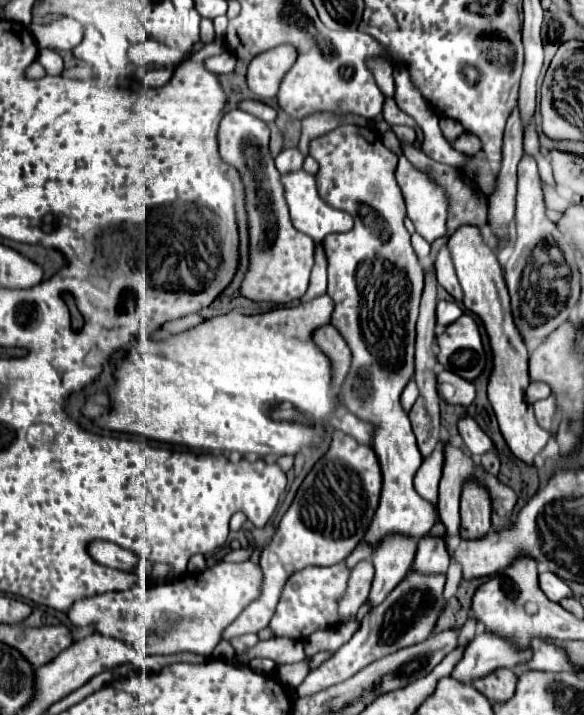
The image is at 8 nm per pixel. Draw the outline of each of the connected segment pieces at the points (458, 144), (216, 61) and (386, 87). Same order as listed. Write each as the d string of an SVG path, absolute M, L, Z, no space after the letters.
M462 133L462 137L458 137L452 147L464 155L470 155L470 157L476 157L482 153L482 145L480 145L480 139L478 135L474 133Z
M225 51L219 56L208 58L206 67L212 73L216 73L216 75L220 75L220 73L232 73L234 67L236 67L236 56L230 51Z
M374 59L368 61L368 65L372 67L374 79L380 87L380 91L384 93L384 97L394 97L394 79L392 79L392 65L384 59Z

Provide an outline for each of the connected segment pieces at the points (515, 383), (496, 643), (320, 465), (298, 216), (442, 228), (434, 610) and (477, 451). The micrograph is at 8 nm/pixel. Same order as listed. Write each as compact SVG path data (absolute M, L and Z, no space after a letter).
M460 227L448 239L448 247L452 253L458 281L464 291L462 303L468 311L476 313L484 321L484 327L488 331L490 345L494 351L494 371L492 371L490 383L488 383L488 399L490 399L494 413L498 417L500 431L502 431L510 451L524 463L534 465L534 459L546 447L550 433L538 425L538 421L534 417L534 409L526 399L526 389L530 385L528 349L526 349L524 339L512 319L510 295L508 295L506 283L504 283L504 271L498 265L494 251L488 245L484 245L480 229L476 229L476 227Z
M478 633L476 639L466 647L460 663L456 663L450 677L470 685L480 677L490 675L498 667L512 667L528 661L530 657L532 649L516 651L516 647L492 633Z
M342 431L332 433L330 451L312 467L300 485L290 509L284 513L272 543L268 543L260 555L260 567L264 573L262 591L234 623L224 629L224 635L212 653L215 659L233 660L236 653L228 641L242 633L258 633L268 627L274 615L278 597L286 579L310 565L336 565L342 563L354 547L362 541L380 499L380 465L376 453L368 445L356 443Z
M304 169L300 171L292 171L292 173L286 173L282 175L281 182L284 187L284 195L288 207L290 207L290 217L292 217L292 225L300 231L300 233L306 233L310 235L316 243L320 243L326 235L330 233L344 233L344 231L350 231L352 225L354 225L354 219L352 215L340 211L340 209L334 209L332 205L328 205L320 195L318 195L318 189L316 189L316 177L306 173Z
M400 157L398 167L396 167L396 179L398 185L404 193L406 199L406 211L408 217L412 219L416 233L420 233L428 243L434 243L440 237L450 237L454 231L448 231L448 209L450 209L450 199L444 191L444 187L440 187L436 181L430 179L428 173L422 173L420 169L416 169L408 159Z
M410 573L378 607L372 609L372 613L366 613L360 629L352 635L352 639L342 645L338 651L332 653L328 661L324 661L320 667L312 669L308 677L296 687L298 697L314 695L316 691L328 689L330 685L342 683L344 679L352 677L356 671L366 667L368 663L394 653L398 649L404 649L408 645L416 645L432 633L432 627L440 615L440 599L444 591L444 575L416 575Z
M466 417L458 423L458 429L460 429L460 435L464 439L464 447L468 449L470 455L478 457L478 455L484 455L484 453L490 453L494 451L494 443L492 439L476 425L476 421L472 417Z

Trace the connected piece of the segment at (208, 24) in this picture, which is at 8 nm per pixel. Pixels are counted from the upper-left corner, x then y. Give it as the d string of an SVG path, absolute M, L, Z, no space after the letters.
M202 18L200 22L200 39L204 44L210 43L215 38L213 21L207 18Z

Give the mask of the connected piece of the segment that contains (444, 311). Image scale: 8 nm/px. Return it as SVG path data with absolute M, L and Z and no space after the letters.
M438 301L438 309L436 309L436 319L440 325L450 325L454 323L460 315L462 315L462 307L454 301Z

